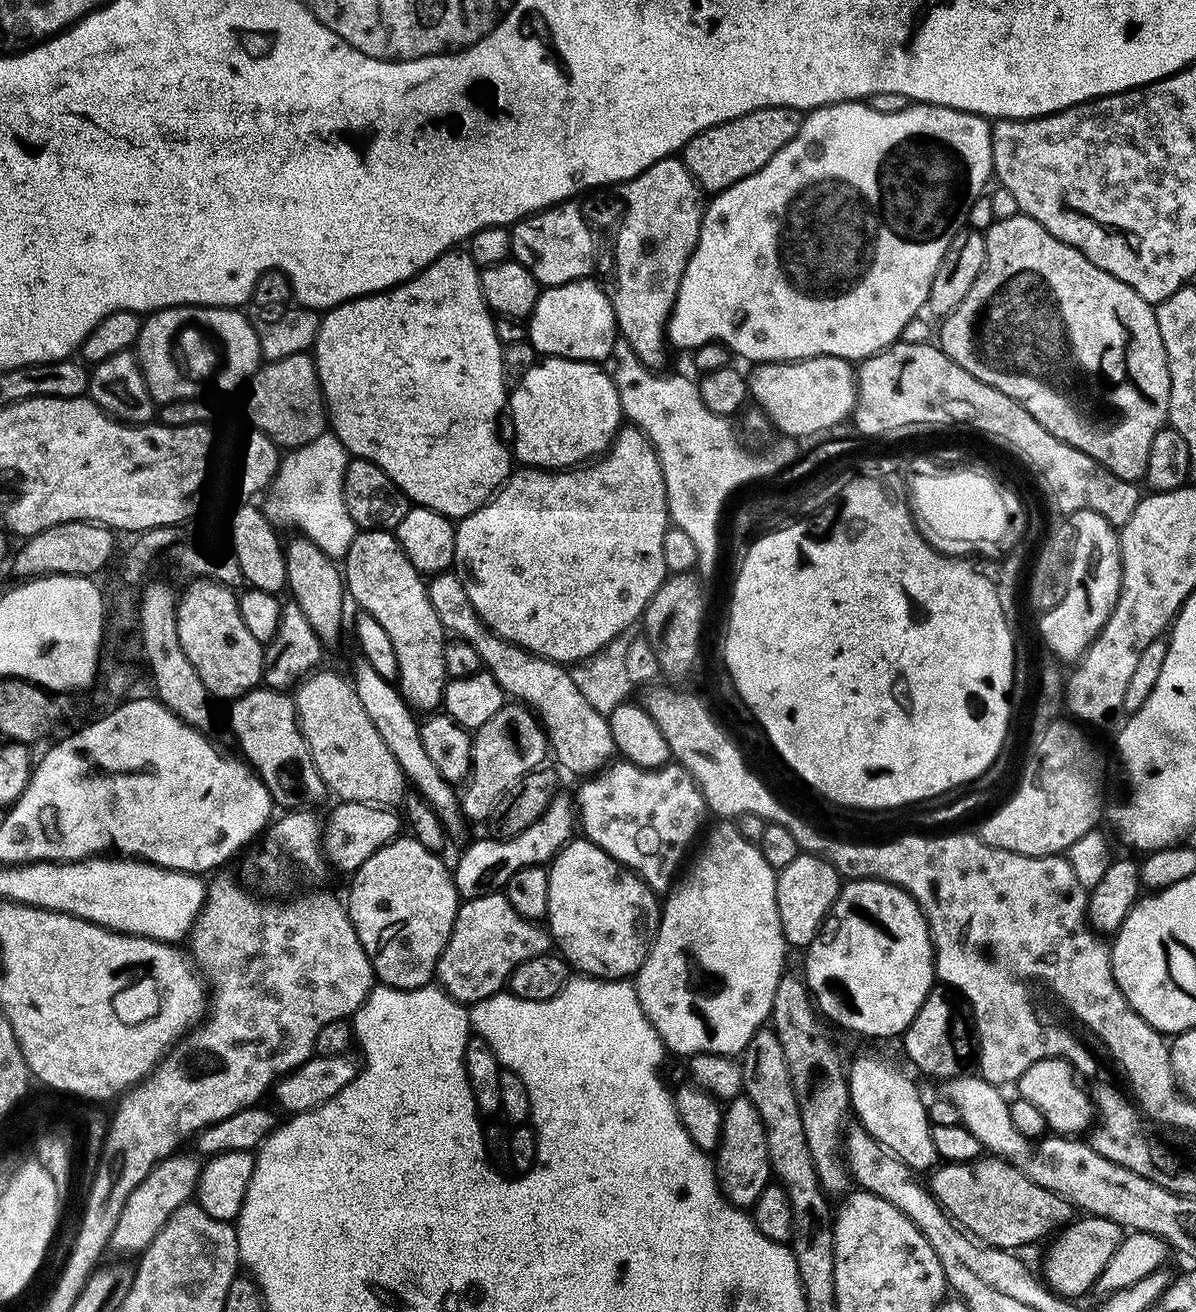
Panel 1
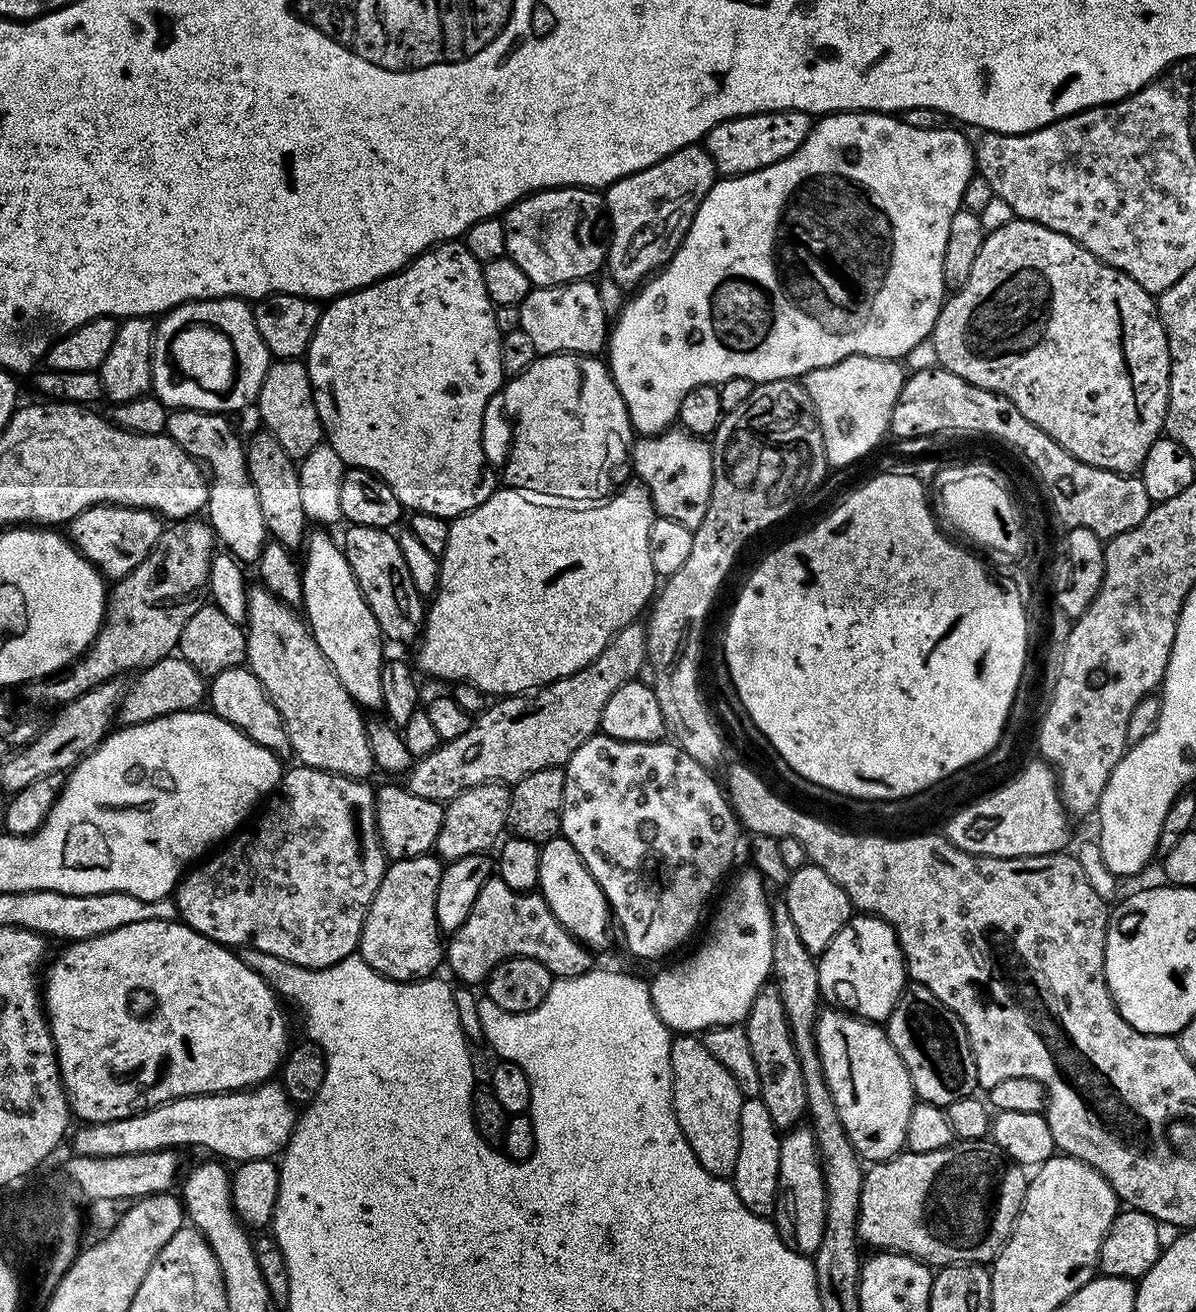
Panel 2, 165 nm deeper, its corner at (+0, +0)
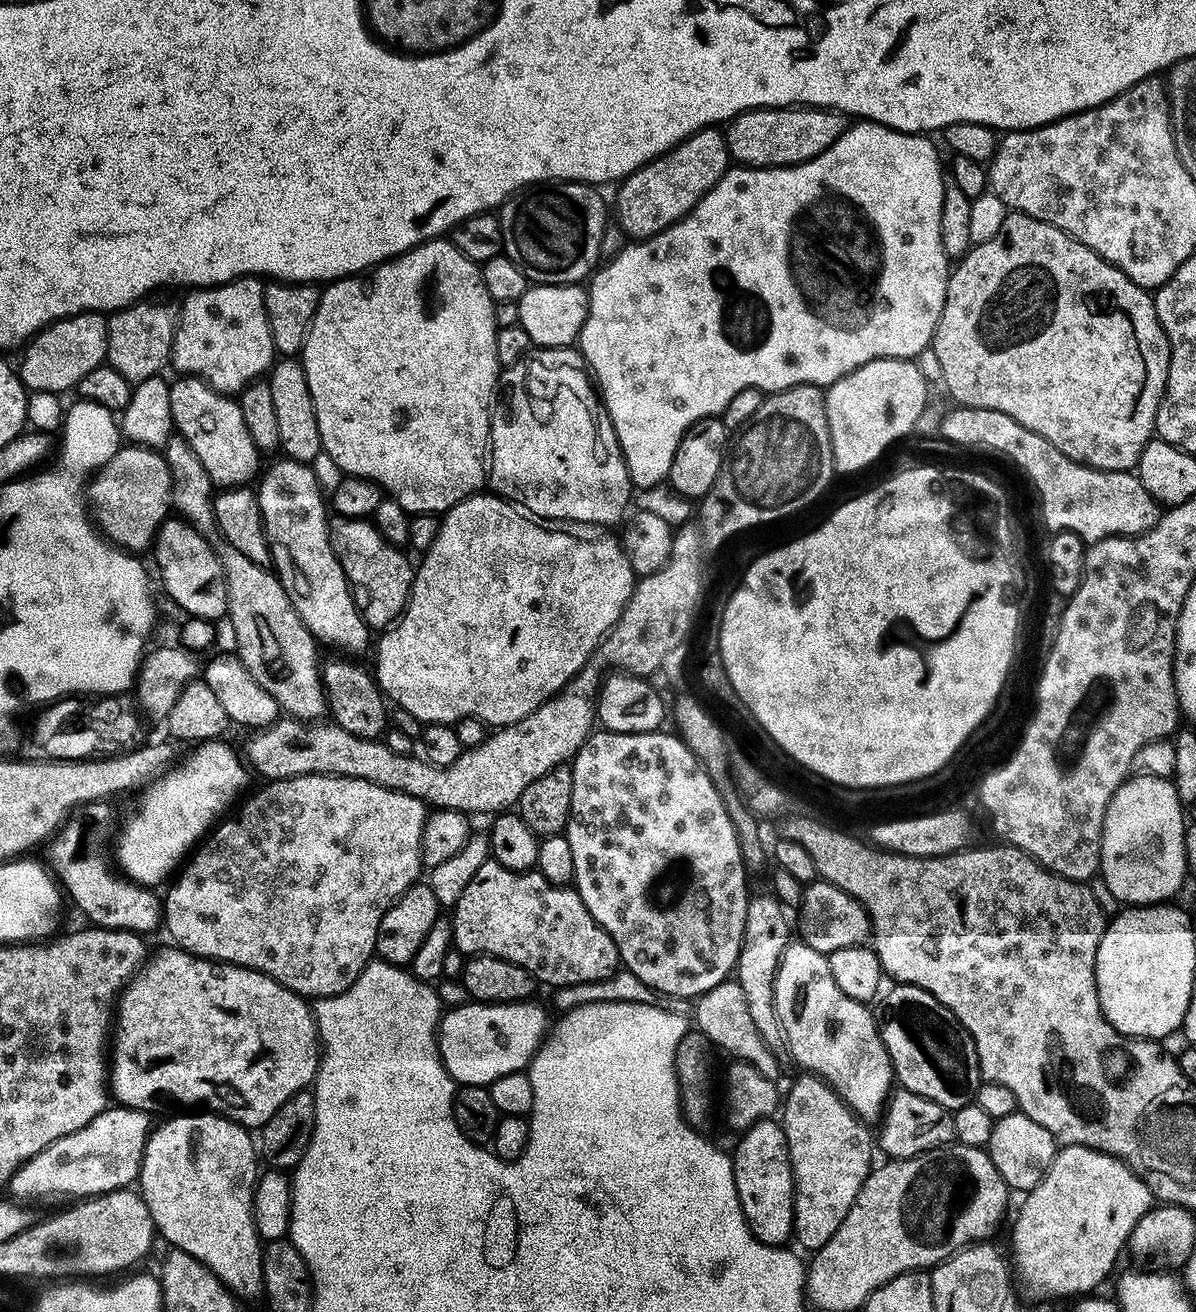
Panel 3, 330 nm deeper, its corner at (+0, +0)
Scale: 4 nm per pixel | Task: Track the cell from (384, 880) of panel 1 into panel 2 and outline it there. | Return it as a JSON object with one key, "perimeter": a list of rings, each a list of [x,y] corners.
{"perimeter":[[[435,855],[415,856],[414,858],[393,859],[384,869],[384,877],[368,907],[362,926],[358,954],[373,972],[381,972],[391,980],[411,982],[433,975],[436,967],[441,967],[446,956],[446,948],[440,939],[442,933],[434,914],[434,898],[438,898],[438,882],[444,873],[441,861]]]}

